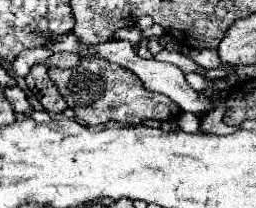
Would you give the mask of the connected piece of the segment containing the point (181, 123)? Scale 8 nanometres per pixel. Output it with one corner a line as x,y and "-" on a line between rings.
182,113
178,119
178,126
187,133
198,133
200,131
200,118
192,113

